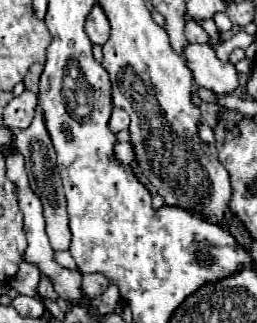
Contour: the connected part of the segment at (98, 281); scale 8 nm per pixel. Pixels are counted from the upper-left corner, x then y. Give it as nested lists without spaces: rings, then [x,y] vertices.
[[[90,273],[90,275],[84,275],[82,279],[82,291],[90,299],[98,299],[108,289],[108,285],[110,281],[102,273]]]

